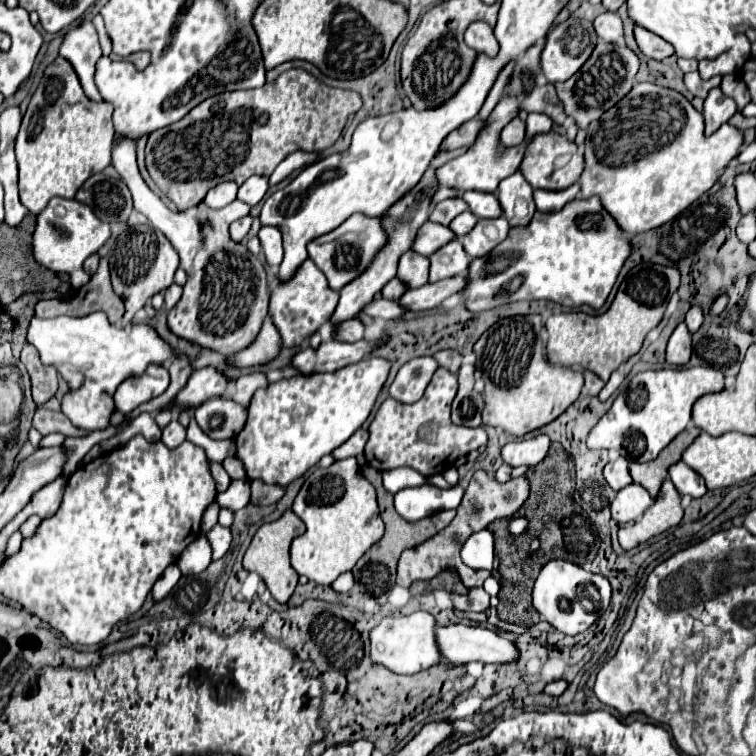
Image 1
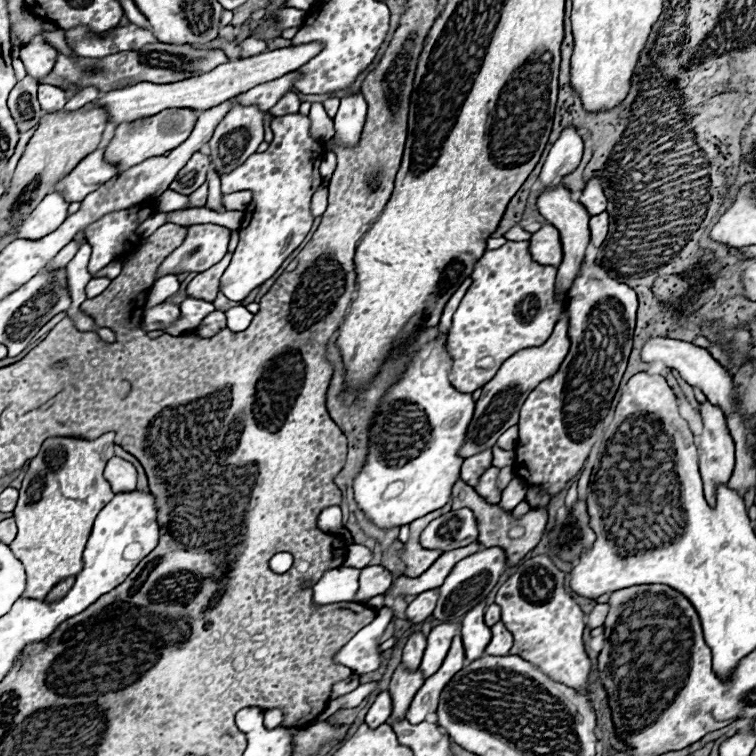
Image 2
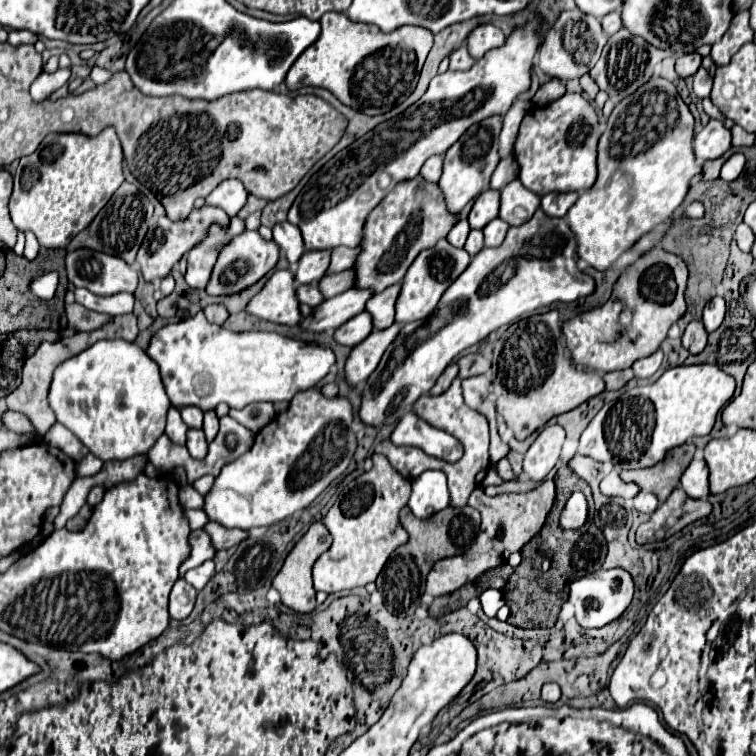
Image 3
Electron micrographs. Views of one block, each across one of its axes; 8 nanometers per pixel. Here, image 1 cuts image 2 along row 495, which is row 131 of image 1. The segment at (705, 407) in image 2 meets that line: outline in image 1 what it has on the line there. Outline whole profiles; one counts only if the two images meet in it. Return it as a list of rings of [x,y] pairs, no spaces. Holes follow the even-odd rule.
[[[720,88],[710,90],[704,100],[704,120],[706,120],[706,136],[714,134],[722,124],[726,124],[736,114],[736,102],[720,92]]]

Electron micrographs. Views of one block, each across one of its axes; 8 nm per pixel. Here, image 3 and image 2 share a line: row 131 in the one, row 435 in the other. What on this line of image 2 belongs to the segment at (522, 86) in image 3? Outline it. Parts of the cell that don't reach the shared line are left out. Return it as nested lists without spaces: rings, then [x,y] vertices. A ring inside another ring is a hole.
[[[468,280],[458,288],[454,298],[448,300],[438,324],[438,330],[440,330],[438,338],[418,352],[416,360],[402,374],[402,380],[386,392],[380,412],[374,418],[374,424],[370,428],[368,460],[364,464],[364,470],[354,480],[354,498],[358,506],[364,510],[366,518],[370,518],[380,528],[410,524],[412,520],[422,518],[424,514],[434,512],[446,506],[448,502],[452,502],[452,488],[460,478],[460,468],[464,462],[458,450],[462,448],[462,442],[466,442],[466,430],[470,426],[470,418],[474,416],[474,406],[476,406],[476,400],[472,398],[472,394],[458,392],[448,378],[452,370],[452,358],[446,352],[446,334],[452,326],[452,314],[460,306],[460,298],[466,294],[466,290],[468,290]],[[388,404],[394,408],[392,414],[388,412]],[[388,414],[390,414],[390,420],[388,420]]]

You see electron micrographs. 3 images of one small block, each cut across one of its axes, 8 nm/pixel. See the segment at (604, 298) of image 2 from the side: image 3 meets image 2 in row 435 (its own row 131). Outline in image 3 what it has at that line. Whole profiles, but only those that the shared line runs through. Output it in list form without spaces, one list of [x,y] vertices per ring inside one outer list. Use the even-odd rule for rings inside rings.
[[[568,92],[546,106],[530,108],[514,142],[520,182],[538,196],[548,192],[582,192],[590,188],[598,176],[596,158],[600,136],[598,114],[594,106],[578,92]]]

